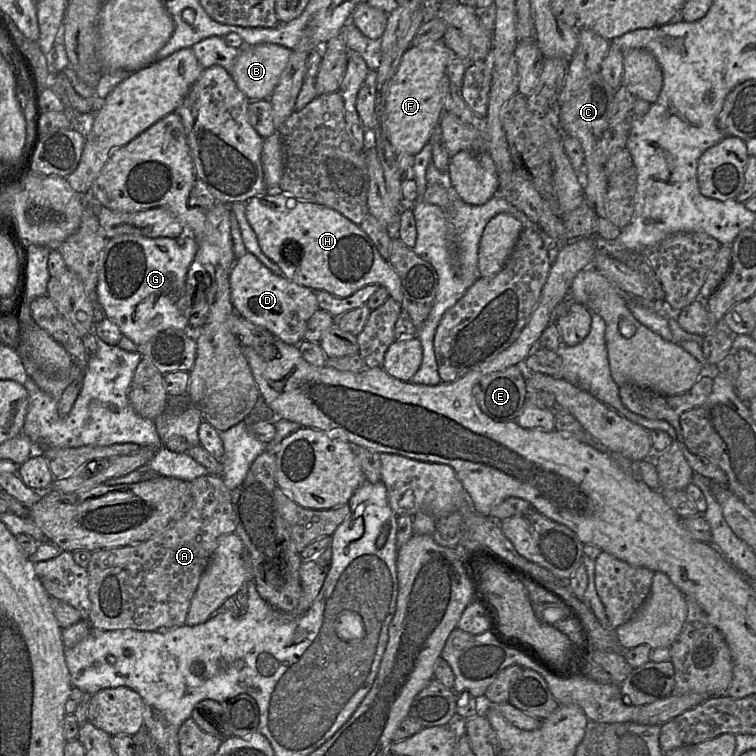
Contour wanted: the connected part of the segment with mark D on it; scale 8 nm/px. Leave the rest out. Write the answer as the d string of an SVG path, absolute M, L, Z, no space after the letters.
M249 252L234 263L230 271L229 283L234 310L289 345L299 345L304 340L308 320L320 309L314 290L275 275Z

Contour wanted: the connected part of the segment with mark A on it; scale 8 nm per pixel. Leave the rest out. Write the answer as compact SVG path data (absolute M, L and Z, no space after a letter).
M200 476L190 481L189 510L162 532L139 544L92 552L86 568L91 627L152 631L184 625L191 600L219 537L235 532L230 493L220 476Z

